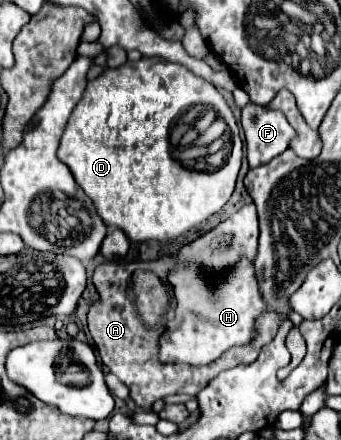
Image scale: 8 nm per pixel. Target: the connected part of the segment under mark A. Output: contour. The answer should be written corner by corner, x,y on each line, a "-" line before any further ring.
101,263
93,273
93,283
99,291
99,299
93,301
89,309
89,333
97,345
97,351
103,363
109,367
113,375
117,375
127,387
129,397
141,409
149,409
153,401
167,397
167,395
197,395
215,375
225,369
231,369
239,363
251,363
257,359
263,345
267,345
279,327
282,316
275,312
261,315
255,322
255,331
259,331
257,339
251,339
247,347
231,347
225,351
215,363
207,363
207,367
171,367
171,363
159,363
159,337
161,329
145,329
141,321
135,317
131,293
129,293
129,279
131,273
137,269
137,263

